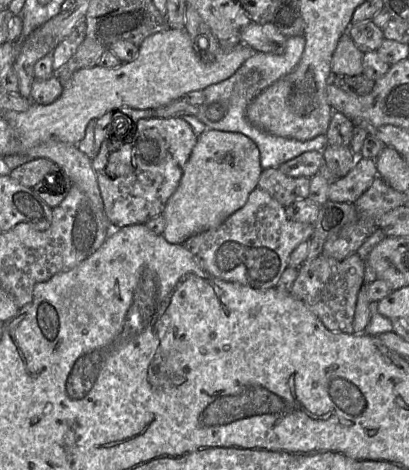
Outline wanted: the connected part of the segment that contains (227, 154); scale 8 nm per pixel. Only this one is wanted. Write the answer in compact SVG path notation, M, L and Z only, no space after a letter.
M206 129L198 136L179 186L165 205L162 216L166 225L162 236L170 244L182 245L193 235L217 228L245 205L250 193L258 187L262 171L259 150L251 139L241 133Z

